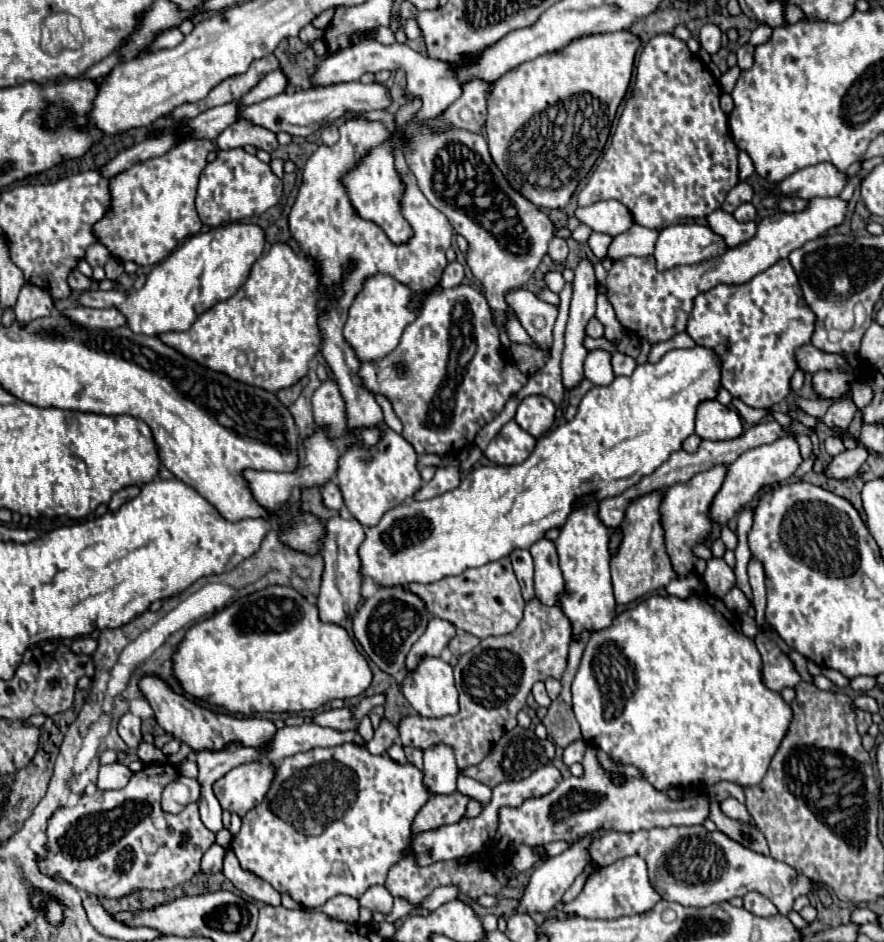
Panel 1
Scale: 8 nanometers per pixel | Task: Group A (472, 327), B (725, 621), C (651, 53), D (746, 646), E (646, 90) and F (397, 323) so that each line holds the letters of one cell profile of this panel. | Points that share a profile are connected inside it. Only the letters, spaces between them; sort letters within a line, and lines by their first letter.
A
B D
C E
F

